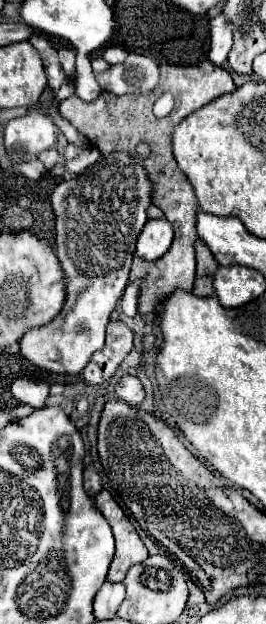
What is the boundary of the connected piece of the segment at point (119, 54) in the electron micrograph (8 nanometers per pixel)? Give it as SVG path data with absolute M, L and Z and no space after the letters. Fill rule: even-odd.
M109 46L109 48L103 52L103 58L105 58L109 64L119 64L119 62L125 62L127 50L121 48L121 46Z

